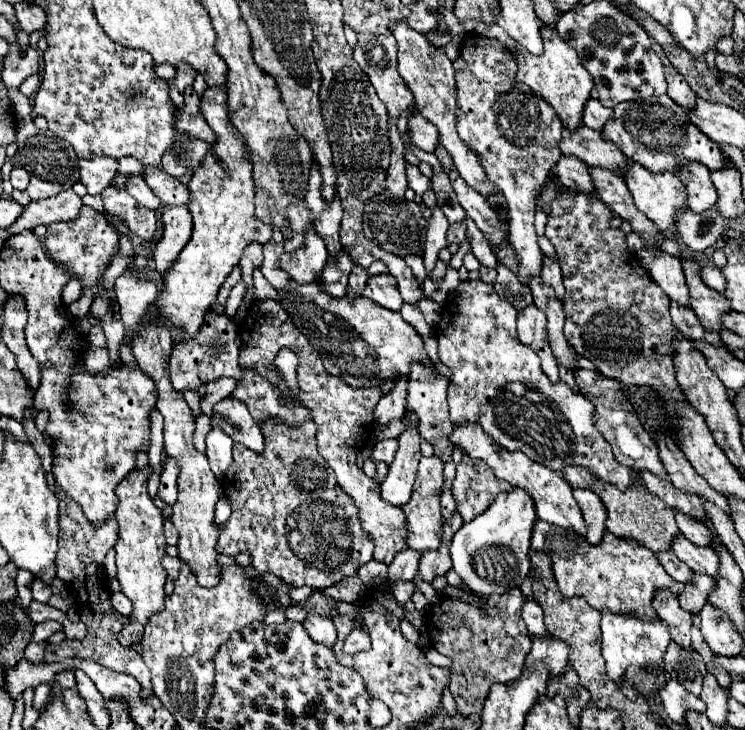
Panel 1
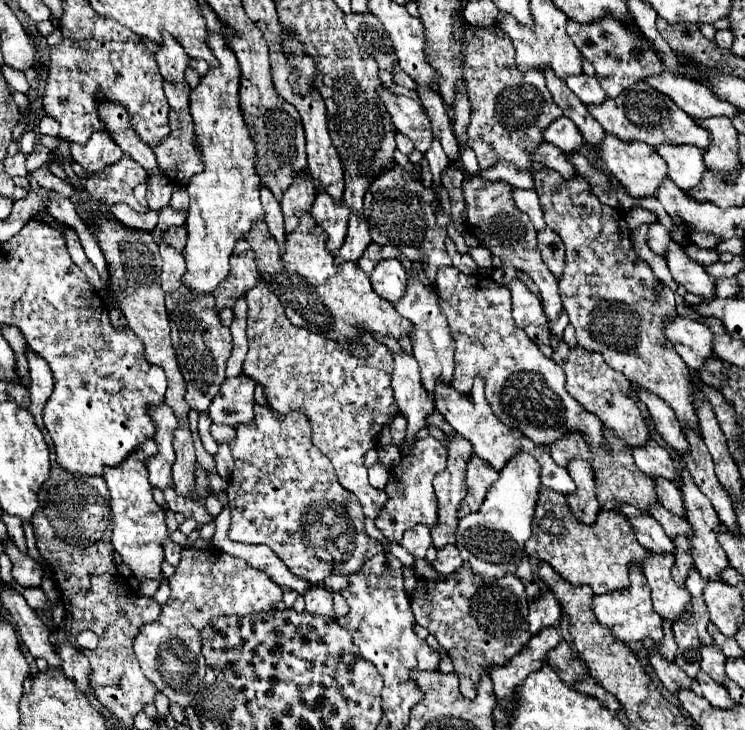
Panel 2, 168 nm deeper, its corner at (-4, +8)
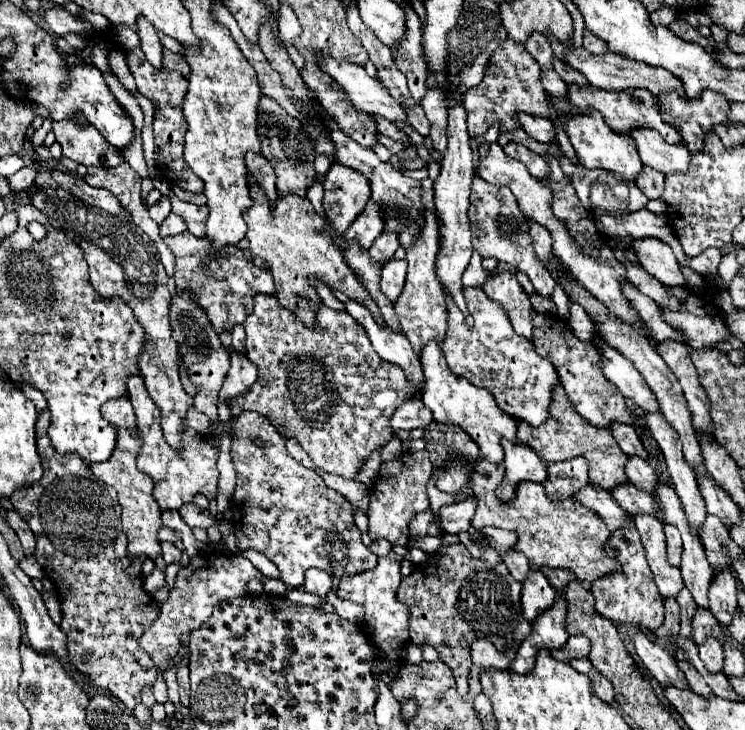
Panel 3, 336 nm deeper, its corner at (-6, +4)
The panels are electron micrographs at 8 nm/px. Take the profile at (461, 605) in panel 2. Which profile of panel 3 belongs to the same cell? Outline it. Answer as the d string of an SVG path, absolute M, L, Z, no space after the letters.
M443 544L437 552L429 554L429 558L427 558L425 562L415 564L413 572L411 572L407 578L401 580L401 584L399 584L399 588L397 588L397 600L403 602L403 604L407 604L407 608L409 608L409 638L411 638L411 642L415 642L415 644L425 642L425 644L429 644L429 646L435 646L435 650L439 652L441 662L445 662L445 664L453 670L453 676L455 676L455 682L457 682L457 692L459 692L461 696L467 694L467 674L469 674L469 670L471 670L471 654L469 654L471 650L469 650L469 646L471 646L471 642L473 642L475 638L485 638L485 640L489 640L497 650L503 650L503 648L509 648L509 646L515 644L515 642L525 640L525 638L529 636L529 632L531 632L531 624L523 618L523 612L521 612L521 584L507 572L505 564L489 566L489 564L483 562L483 560L471 558L469 550L467 550L463 544Z

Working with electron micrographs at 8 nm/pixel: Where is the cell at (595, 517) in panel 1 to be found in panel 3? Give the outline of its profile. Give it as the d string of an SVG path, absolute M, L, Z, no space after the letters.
M571 458L563 462L549 462L547 466L547 480L545 490L551 500L561 500L561 498L573 498L577 490L589 484L587 476L587 460L583 458Z

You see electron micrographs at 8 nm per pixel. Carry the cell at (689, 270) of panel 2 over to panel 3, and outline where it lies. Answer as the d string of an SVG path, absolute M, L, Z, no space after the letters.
M647 238L647 240L633 240L631 248L641 268L651 276L655 276L659 282L667 286L685 286L685 276L681 274L677 258L667 244L655 238Z

